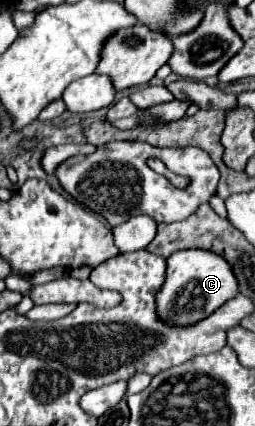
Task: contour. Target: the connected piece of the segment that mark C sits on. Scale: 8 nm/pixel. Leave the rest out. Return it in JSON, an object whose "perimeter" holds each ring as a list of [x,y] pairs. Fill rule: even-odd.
{"perimeter":[[[179,250],[167,258],[165,282],[157,292],[157,316],[169,326],[191,326],[235,296],[237,280],[223,258],[203,250]]]}

